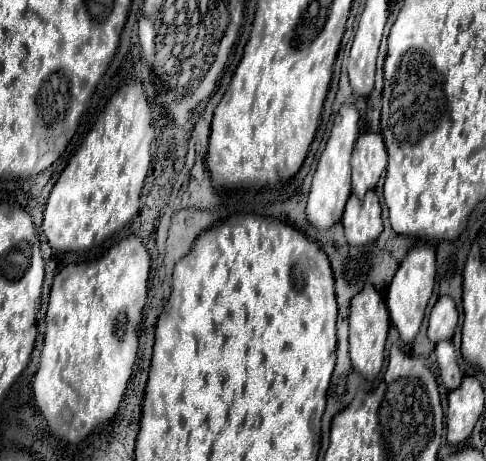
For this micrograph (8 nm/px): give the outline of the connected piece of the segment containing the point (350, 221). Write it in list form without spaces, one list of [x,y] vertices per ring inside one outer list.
[[[367,191],[363,199],[351,195],[341,219],[349,245],[365,245],[379,237],[383,231],[381,205],[375,191]]]

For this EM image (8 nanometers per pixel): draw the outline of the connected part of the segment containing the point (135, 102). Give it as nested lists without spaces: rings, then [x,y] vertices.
[[[129,81],[109,97],[51,189],[43,213],[43,233],[53,249],[87,251],[137,215],[139,195],[151,163],[151,141],[153,117],[143,85]]]

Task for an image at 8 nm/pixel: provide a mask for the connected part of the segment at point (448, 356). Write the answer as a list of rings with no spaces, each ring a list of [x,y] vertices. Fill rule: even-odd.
[[[439,341],[435,347],[435,357],[437,357],[437,367],[439,367],[439,377],[443,381],[443,385],[451,391],[457,389],[461,383],[461,369],[457,365],[457,357],[453,351],[453,343],[451,341]]]

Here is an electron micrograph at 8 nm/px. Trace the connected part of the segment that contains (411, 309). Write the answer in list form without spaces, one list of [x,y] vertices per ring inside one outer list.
[[[425,245],[411,247],[409,253],[405,255],[405,259],[399,263],[399,269],[397,269],[397,273],[387,289],[387,297],[385,297],[391,323],[393,323],[393,327],[397,327],[397,331],[405,343],[411,343],[415,339],[415,335],[419,333],[423,313],[425,313],[427,301],[433,291],[433,281],[435,281],[435,251]]]

